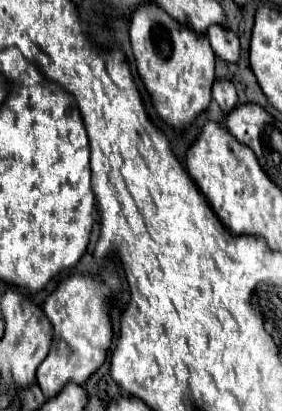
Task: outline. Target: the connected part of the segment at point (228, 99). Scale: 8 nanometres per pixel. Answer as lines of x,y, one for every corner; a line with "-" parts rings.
215,81
213,85
213,99
218,103
223,115
229,115
237,105
237,93
233,83
229,81

